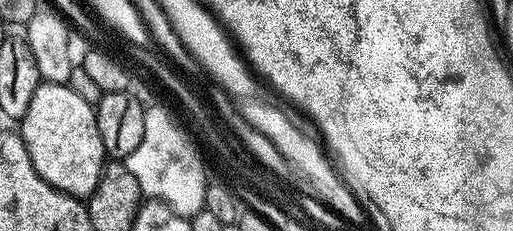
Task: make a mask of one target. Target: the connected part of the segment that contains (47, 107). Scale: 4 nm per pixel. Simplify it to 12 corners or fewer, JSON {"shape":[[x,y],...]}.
{"shape":[[40,83],[21,135],[37,174],[91,195],[105,153],[94,107]]}

